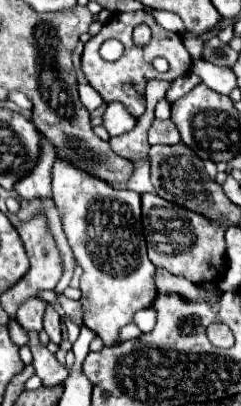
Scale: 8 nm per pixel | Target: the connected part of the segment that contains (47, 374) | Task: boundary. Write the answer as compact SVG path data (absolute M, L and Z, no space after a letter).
M27 333L29 335L29 347L33 353L33 367L35 373L41 377L43 387L55 387L57 383L67 379L67 369L55 359L55 355L51 355L47 351L45 345L41 345L39 335L37 333Z

